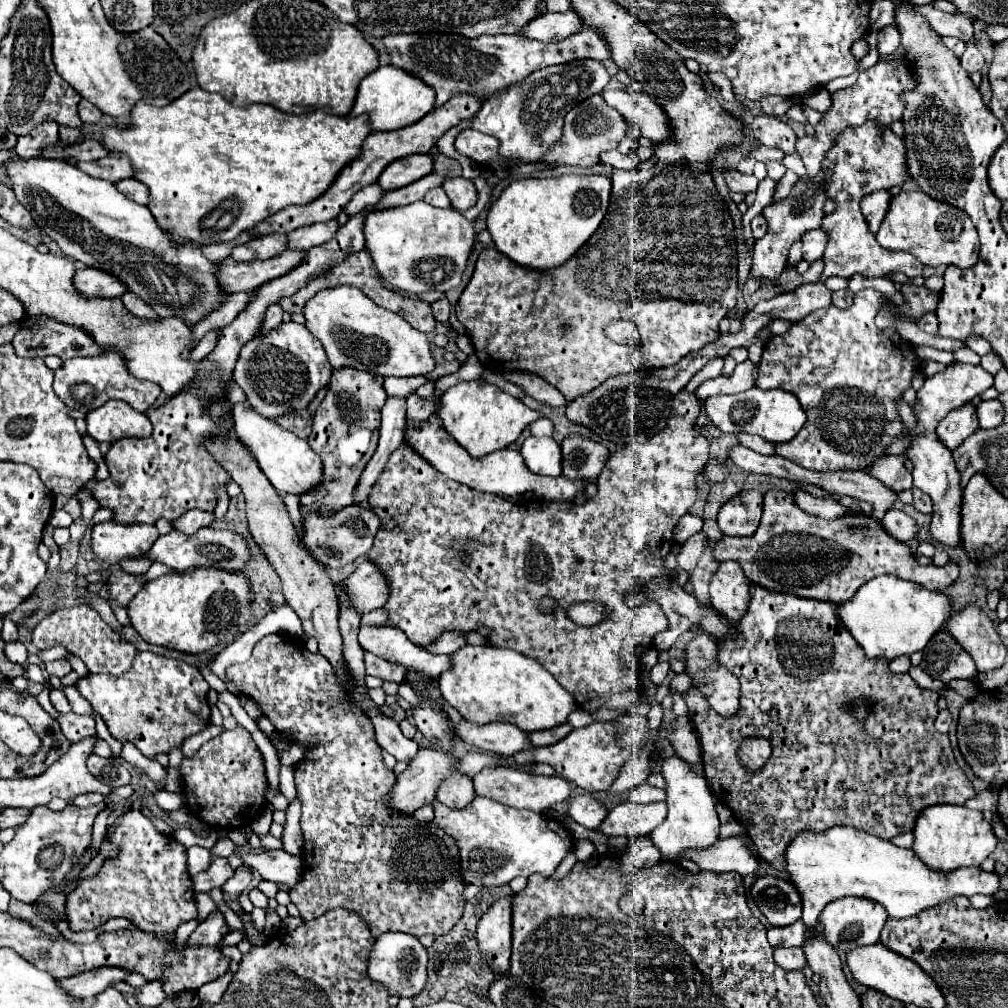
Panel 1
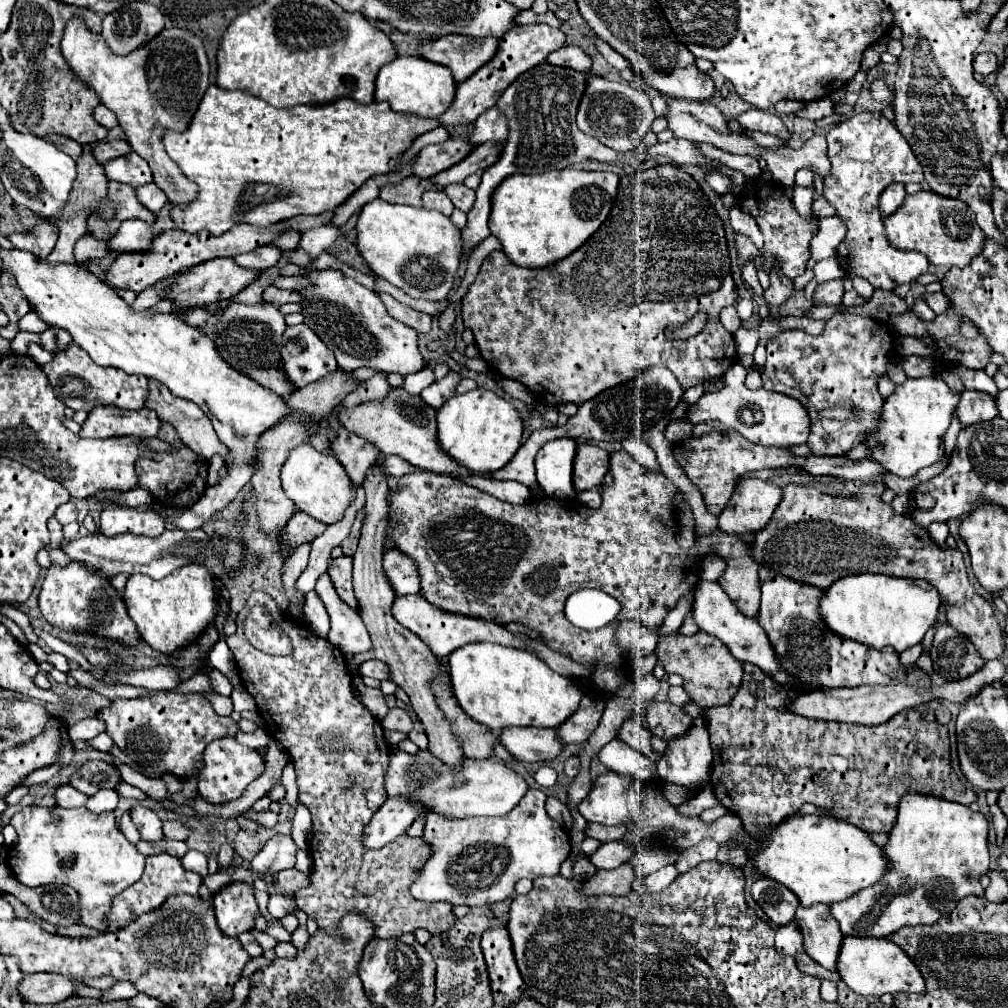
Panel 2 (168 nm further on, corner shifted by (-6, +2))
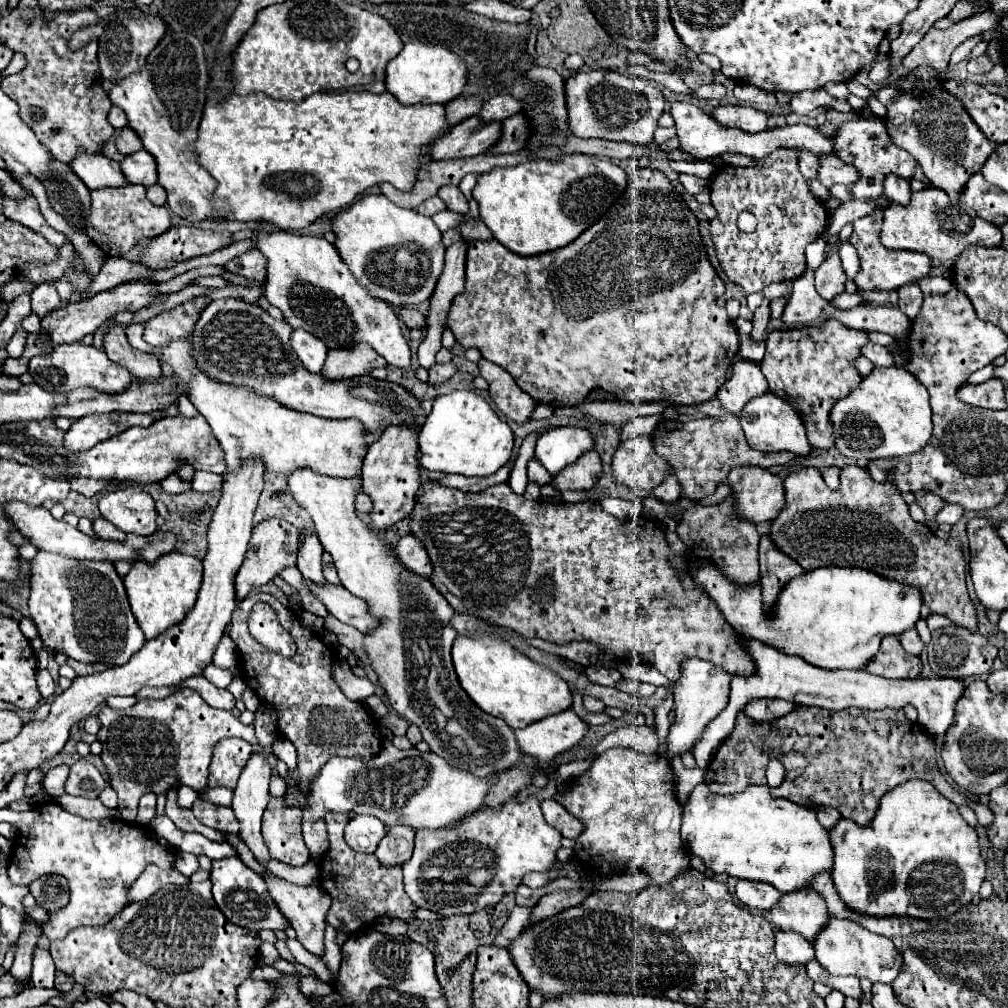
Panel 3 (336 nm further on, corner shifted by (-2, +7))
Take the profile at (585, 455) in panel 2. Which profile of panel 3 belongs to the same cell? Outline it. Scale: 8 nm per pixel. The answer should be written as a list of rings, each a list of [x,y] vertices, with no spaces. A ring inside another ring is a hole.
[[[588,450],[572,466],[566,466],[552,482],[558,490],[590,490],[602,474],[602,462],[596,450]]]

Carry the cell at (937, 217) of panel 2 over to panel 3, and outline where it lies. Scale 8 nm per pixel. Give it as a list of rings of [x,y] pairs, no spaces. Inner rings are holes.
[[[926,186],[918,192],[912,192],[908,206],[888,204],[888,208],[884,208],[884,224],[882,224],[880,240],[886,248],[924,252],[932,260],[954,262],[958,254],[970,244],[984,248],[998,248],[1002,244],[1002,232],[1000,228],[980,220],[976,212],[972,212],[972,208],[968,208],[966,204],[958,200],[950,200],[950,196],[944,190]]]

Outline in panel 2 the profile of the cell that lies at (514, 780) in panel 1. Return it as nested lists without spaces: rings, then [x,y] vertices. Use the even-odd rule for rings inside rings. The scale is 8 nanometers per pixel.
[[[392,749],[384,789],[388,797],[406,797],[408,801],[422,805],[426,811],[438,813],[448,819],[452,817],[464,819],[474,815],[506,815],[524,797],[524,793],[528,791],[528,785],[514,769],[510,769],[502,761],[464,759],[460,765],[450,769],[428,749],[420,749],[418,755]],[[418,761],[420,761],[420,777],[410,777],[412,775],[410,769]]]

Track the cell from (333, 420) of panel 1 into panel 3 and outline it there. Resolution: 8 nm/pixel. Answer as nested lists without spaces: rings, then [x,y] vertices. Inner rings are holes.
[[[270,518],[270,520],[260,522],[252,530],[252,538],[248,544],[244,564],[240,566],[240,570],[236,574],[236,598],[238,600],[246,598],[254,588],[260,588],[268,580],[276,578],[280,574],[280,570],[294,566],[296,554],[298,554],[298,542],[300,542],[300,530],[296,526],[292,526],[290,522],[278,520],[278,518]]]

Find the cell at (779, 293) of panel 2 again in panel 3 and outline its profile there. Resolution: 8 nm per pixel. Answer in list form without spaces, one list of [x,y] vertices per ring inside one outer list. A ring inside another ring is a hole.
[[[762,300],[760,308],[754,312],[754,320],[752,320],[752,324],[754,324],[752,336],[754,336],[756,340],[762,340],[762,338],[764,338],[768,322],[770,322],[770,300]]]

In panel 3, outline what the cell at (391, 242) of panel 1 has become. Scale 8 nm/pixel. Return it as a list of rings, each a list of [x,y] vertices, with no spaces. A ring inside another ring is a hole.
[[[372,194],[338,212],[332,230],[338,236],[336,250],[340,258],[372,296],[396,306],[420,304],[432,296],[444,268],[446,250],[442,232],[432,218],[400,208],[384,194]]]

